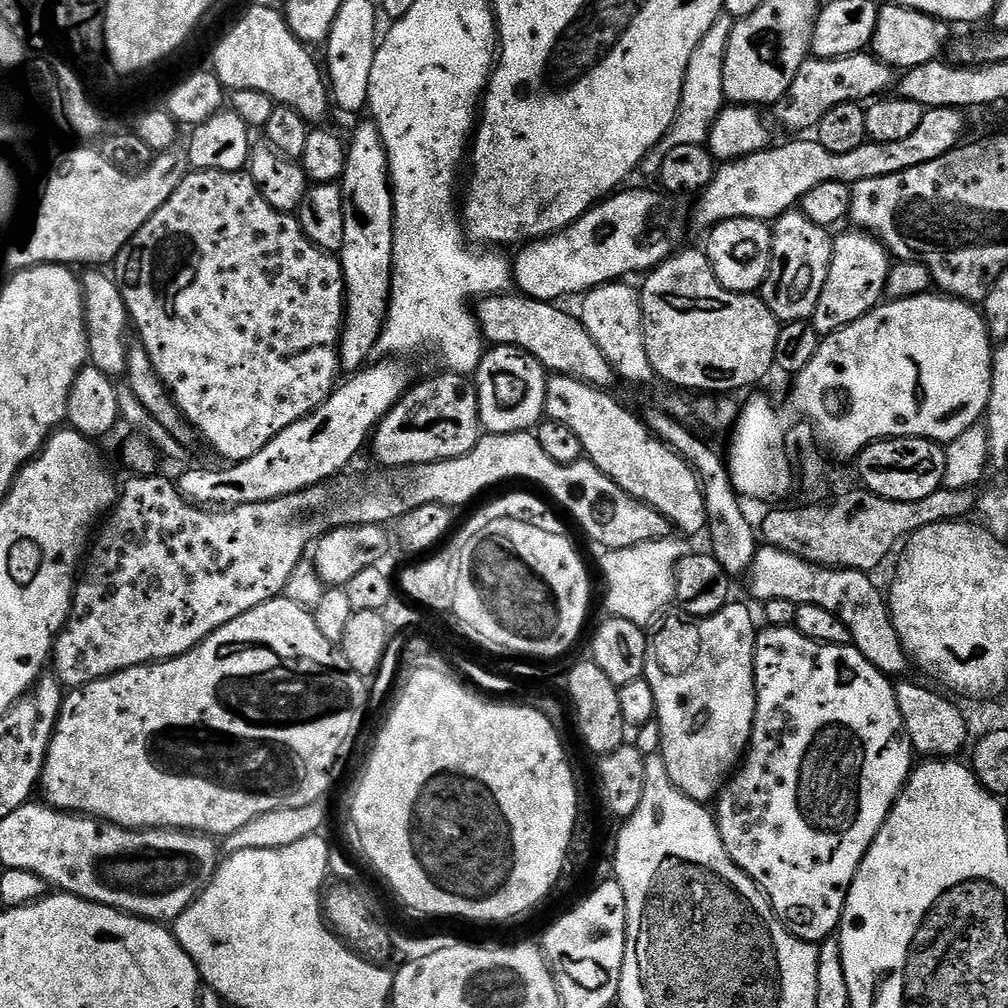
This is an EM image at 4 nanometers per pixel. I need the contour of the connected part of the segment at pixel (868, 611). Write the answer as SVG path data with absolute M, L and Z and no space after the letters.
M764 544L756 549L746 583L757 602L786 598L786 602L794 602L798 606L822 606L822 610L830 610L834 618L842 618L842 622L846 622L846 630L850 630L852 635L852 644L879 672L889 678L900 678L907 673L904 671L910 665L910 657L898 638L898 630L894 630L892 625L885 593L882 588L880 592L872 579L866 572L818 566L772 544Z

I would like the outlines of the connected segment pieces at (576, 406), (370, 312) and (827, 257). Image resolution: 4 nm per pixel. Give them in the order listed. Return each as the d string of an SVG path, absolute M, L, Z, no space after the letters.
M552 374L546 386L544 410L551 419L570 426L582 438L585 457L622 486L626 494L654 506L672 523L673 529L703 533L708 515L704 512L704 490L696 469L660 437L652 435L639 415L627 412L608 395L612 394L578 378Z
M365 118L347 141L348 157L342 187L346 238L338 253L344 267L344 329L340 332L340 367L355 374L369 363L378 342L392 298L392 259L394 258L394 222L392 179L388 173L388 155L382 134L371 119Z
M802 210L784 212L776 217L771 225L772 230L772 265L764 280L762 299L776 319L789 324L795 320L811 320L818 306L818 298L822 298L822 286L826 286L826 274L832 261L833 233L827 228L818 226L818 222L810 222Z

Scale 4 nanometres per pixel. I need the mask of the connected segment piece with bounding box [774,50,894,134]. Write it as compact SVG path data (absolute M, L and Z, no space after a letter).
M868 50L833 60L809 58L798 66L798 78L790 82L790 90L786 90L783 98L774 105L776 120L782 127L789 128L792 134L808 134L820 125L830 110L834 110L834 106L842 106L842 102L854 104L883 97L891 84L893 87L893 68Z

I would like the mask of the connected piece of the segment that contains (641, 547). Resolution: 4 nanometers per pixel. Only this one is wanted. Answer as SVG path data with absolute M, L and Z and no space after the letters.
M676 539L642 542L638 546L626 546L626 550L608 550L603 553L604 561L600 568L604 571L604 584L608 587L608 608L612 611L609 613L615 619L648 626L648 623L651 625L665 611L663 608L668 603L673 603L676 594L676 566L690 552L690 548Z

